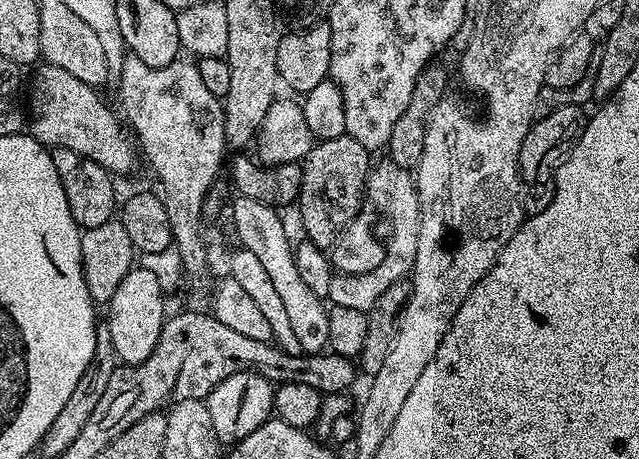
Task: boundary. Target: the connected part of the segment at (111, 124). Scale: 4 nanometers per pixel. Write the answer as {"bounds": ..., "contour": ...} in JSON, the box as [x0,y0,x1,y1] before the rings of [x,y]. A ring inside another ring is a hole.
{"bounds":[29,62,137,176],"contour":[[[44,62],[34,68],[35,76],[31,79],[31,107],[29,103],[29,133],[36,141],[48,149],[60,147],[73,149],[73,153],[81,153],[89,161],[97,161],[112,176],[127,175],[135,167],[137,147],[129,134],[128,128],[121,122],[120,116],[107,108],[105,100],[99,96],[96,88],[90,87],[85,81],[73,77],[66,69],[57,69],[57,65]]]}

